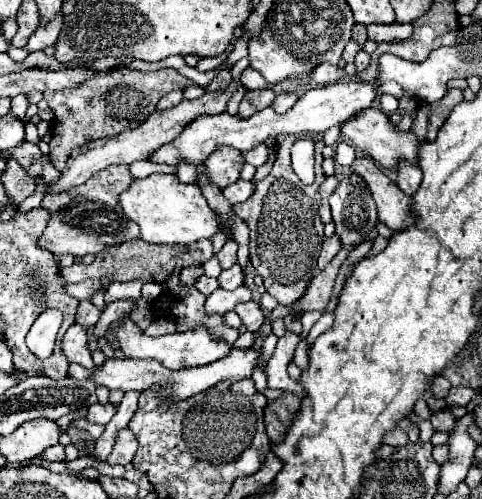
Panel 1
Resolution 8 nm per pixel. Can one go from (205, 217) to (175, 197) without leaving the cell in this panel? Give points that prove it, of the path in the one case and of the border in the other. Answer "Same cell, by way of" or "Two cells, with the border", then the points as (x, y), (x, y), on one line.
Same cell, by way of (190, 207)

